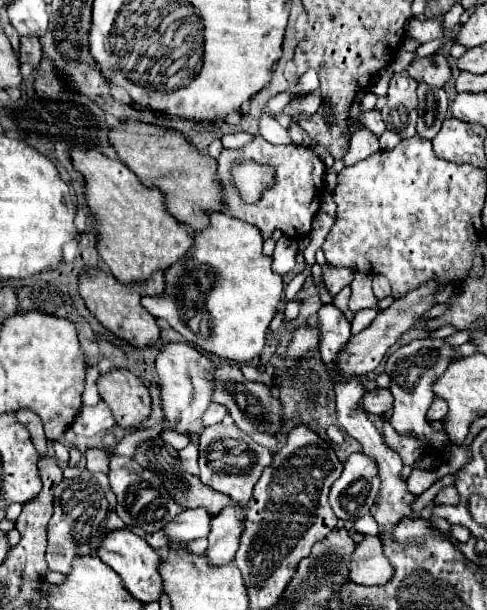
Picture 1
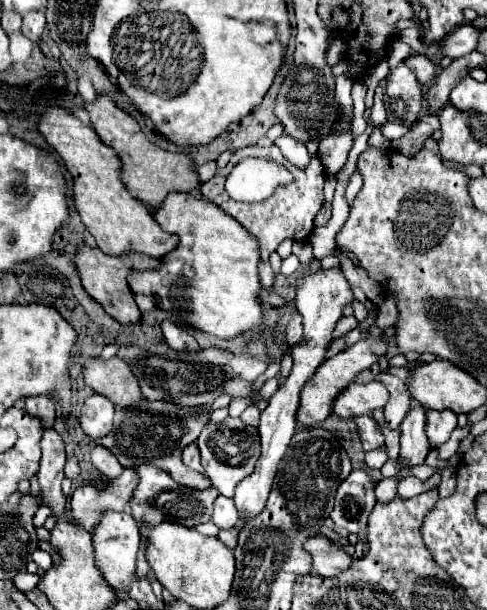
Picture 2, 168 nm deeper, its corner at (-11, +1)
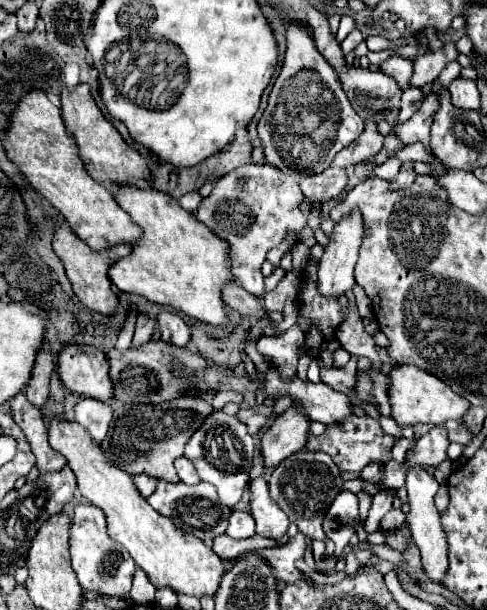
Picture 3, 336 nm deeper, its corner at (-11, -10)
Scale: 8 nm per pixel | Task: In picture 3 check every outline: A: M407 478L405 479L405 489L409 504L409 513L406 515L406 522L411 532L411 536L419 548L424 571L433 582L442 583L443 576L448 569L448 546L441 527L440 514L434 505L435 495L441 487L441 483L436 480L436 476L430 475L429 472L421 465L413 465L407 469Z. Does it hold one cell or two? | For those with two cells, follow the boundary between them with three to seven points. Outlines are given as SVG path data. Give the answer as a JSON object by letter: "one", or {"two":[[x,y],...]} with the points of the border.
{"A":"one"}

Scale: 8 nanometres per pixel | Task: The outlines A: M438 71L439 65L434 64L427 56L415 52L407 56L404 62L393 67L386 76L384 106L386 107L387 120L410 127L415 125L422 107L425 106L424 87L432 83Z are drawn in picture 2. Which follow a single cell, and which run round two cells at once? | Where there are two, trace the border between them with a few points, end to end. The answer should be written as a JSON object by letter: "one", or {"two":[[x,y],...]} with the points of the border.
{"A":{"two":[[403,63],[410,69],[415,79],[424,86]]}}

